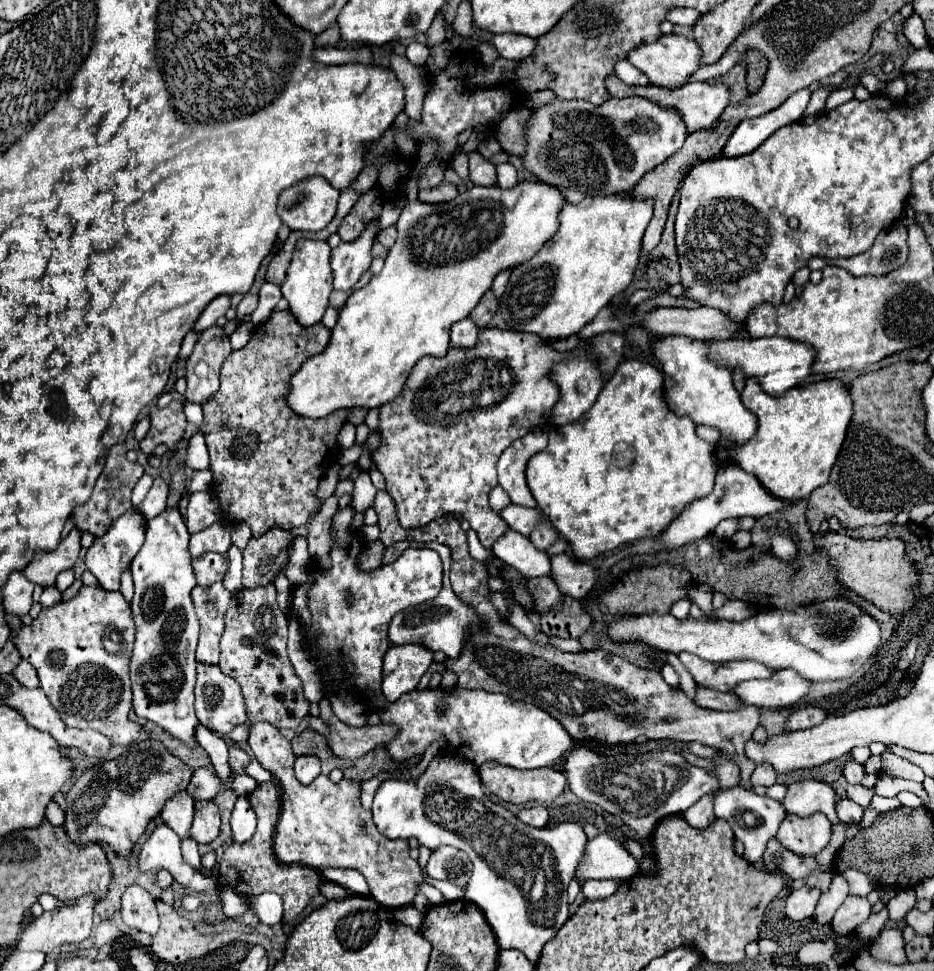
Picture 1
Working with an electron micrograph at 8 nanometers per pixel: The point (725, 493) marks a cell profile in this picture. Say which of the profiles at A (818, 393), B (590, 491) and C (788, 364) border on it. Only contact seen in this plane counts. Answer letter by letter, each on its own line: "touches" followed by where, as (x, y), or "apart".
A: touches (756, 479)
B: touches (691, 503)
C: apart

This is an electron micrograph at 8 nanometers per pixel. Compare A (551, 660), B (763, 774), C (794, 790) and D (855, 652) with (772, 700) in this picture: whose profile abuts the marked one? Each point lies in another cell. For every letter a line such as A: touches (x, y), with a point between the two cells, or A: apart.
A: touches (753, 705)
B: apart
C: apart
D: touches (798, 673)

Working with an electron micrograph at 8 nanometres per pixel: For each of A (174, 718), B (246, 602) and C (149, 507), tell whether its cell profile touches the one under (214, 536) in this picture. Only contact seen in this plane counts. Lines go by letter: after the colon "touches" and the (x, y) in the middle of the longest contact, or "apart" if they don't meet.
A: touches (189, 547)
B: apart
C: apart

